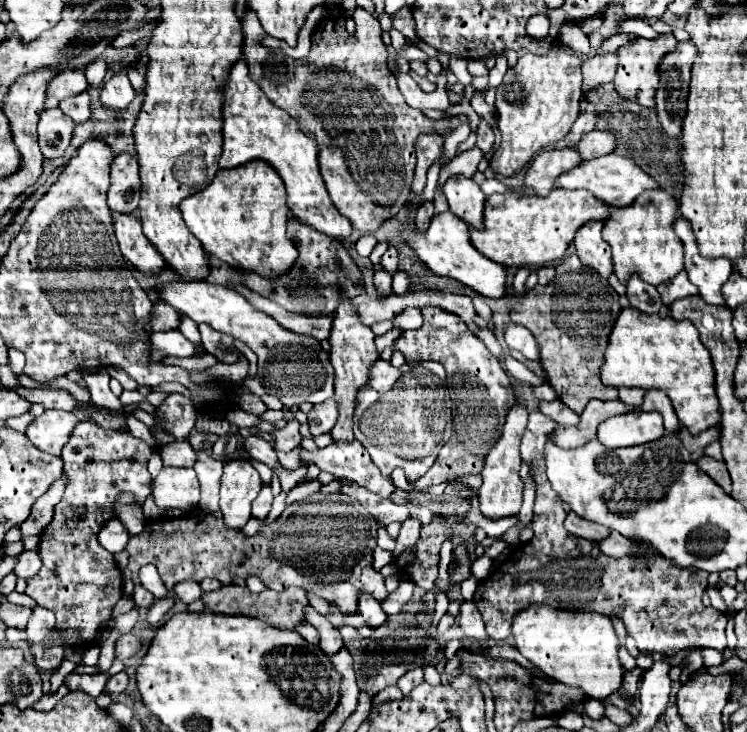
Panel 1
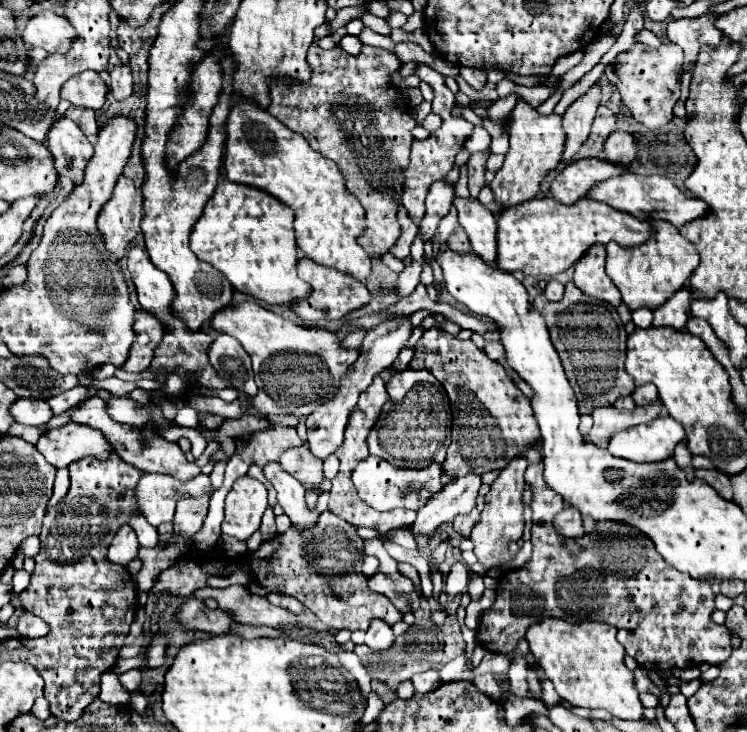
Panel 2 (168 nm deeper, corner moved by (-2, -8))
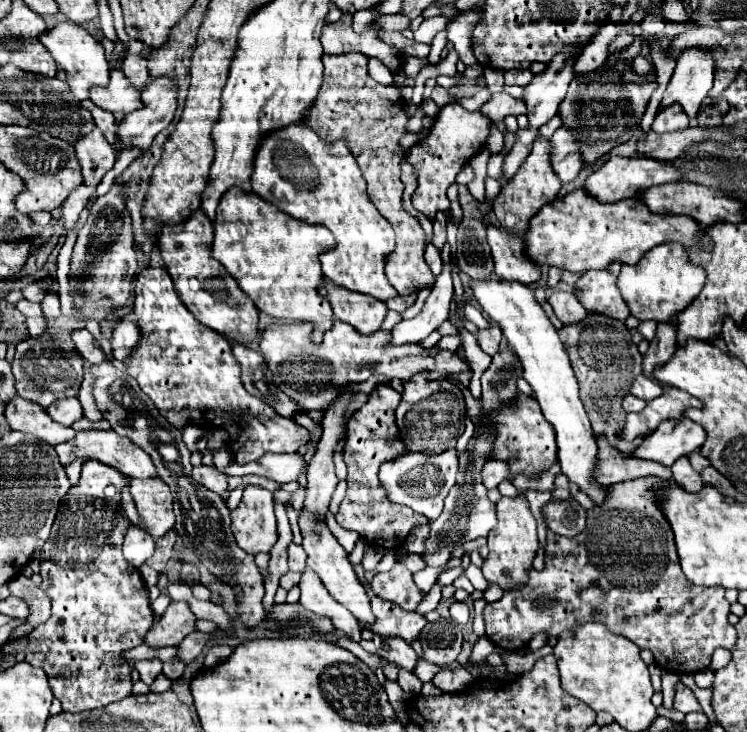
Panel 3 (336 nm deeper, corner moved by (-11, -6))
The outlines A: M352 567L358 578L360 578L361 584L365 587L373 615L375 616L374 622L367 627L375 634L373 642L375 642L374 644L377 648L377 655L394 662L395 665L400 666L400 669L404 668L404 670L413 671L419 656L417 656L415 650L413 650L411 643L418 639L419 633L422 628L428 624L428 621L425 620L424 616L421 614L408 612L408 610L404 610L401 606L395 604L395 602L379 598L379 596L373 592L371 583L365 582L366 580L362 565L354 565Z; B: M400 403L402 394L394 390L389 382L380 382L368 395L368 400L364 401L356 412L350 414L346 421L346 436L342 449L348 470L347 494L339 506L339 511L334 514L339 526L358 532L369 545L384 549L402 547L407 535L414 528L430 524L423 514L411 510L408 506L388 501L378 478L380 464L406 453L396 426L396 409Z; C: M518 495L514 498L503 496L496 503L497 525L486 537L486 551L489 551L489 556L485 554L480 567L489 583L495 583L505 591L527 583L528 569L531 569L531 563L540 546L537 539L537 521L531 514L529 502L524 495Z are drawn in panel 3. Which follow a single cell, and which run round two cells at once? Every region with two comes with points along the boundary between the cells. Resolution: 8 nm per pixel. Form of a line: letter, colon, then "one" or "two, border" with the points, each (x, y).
A: two, border (375, 635), (397, 635), (410, 643)
B: one
C: one

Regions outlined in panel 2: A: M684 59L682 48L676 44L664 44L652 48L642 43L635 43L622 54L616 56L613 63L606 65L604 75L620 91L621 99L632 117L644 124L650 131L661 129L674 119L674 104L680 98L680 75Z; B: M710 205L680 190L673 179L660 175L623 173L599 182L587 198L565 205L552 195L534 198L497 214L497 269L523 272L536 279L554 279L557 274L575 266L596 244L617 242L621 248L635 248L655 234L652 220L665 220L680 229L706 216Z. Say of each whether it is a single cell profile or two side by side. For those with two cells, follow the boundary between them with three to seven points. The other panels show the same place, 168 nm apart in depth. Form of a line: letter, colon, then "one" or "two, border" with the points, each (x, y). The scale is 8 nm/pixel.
A: one
B: two, border (587, 197), (604, 201), (612, 207), (626, 211), (639, 219), (650, 220)

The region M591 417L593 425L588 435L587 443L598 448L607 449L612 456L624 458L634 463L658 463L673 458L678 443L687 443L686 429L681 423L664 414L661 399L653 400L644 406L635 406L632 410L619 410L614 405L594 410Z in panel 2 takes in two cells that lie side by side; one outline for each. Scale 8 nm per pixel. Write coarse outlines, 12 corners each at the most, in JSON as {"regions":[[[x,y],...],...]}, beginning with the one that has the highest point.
{"regions":[[[661,399],[632,410],[594,410],[587,443],[607,449],[614,433],[664,414]],[[667,414],[614,433],[612,456],[634,463],[673,458],[686,429]]]}

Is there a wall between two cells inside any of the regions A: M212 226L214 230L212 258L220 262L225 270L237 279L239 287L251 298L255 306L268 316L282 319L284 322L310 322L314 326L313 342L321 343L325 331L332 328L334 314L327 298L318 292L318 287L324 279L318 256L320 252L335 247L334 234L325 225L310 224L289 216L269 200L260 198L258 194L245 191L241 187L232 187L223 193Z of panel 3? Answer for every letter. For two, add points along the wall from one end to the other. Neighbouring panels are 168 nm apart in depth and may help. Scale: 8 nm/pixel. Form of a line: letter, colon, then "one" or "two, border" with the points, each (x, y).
A: one

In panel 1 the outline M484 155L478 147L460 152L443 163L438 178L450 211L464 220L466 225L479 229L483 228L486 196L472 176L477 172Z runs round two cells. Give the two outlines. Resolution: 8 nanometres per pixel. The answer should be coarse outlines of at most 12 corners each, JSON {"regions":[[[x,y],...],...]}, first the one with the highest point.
{"regions":[[[473,147],[445,161],[438,184],[452,176],[472,178],[485,153]],[[472,178],[442,185],[449,209],[466,225],[483,228],[486,196]]]}

